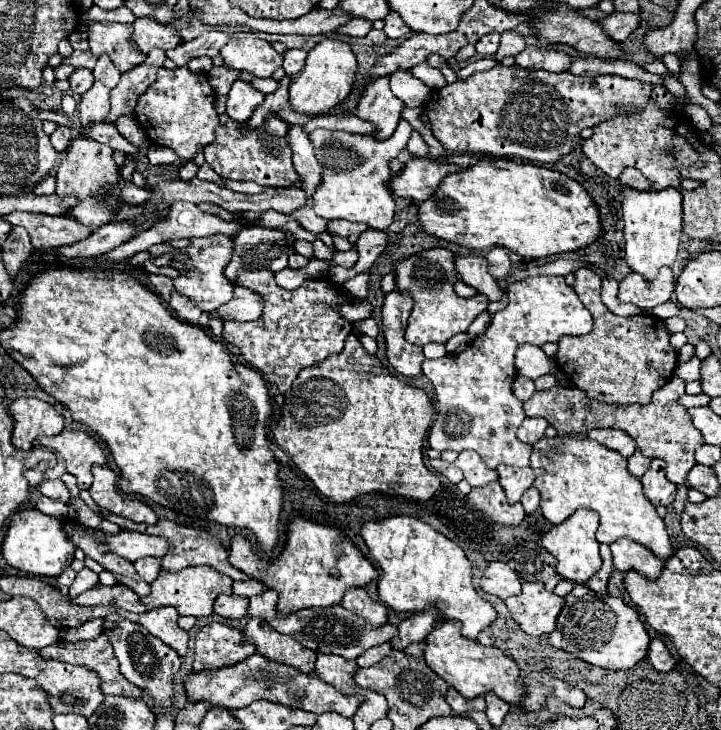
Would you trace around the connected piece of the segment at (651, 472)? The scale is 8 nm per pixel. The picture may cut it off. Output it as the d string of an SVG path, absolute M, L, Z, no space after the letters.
M652 459L650 469L646 471L646 475L640 481L644 487L646 499L650 499L654 507L670 505L674 501L676 485L666 479L666 463L662 459Z

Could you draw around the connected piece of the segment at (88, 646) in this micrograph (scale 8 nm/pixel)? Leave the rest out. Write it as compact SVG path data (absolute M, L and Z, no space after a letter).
M102 633L90 641L58 641L56 645L48 645L44 651L38 651L44 659L58 659L88 667L96 671L100 677L100 687L104 695L122 695L122 697L140 697L142 689L124 679L118 669L118 659L112 651L108 637Z

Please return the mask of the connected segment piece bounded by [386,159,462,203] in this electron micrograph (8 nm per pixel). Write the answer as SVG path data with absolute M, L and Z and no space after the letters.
M410 159L398 175L386 183L386 187L400 197L410 197L416 203L426 201L440 185L440 181L452 171L460 171L458 165L442 165L428 159Z

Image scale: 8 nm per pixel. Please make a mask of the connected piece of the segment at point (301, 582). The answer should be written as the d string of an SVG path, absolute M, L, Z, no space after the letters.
M294 517L290 521L288 543L278 559L262 561L258 555L254 555L250 543L238 535L232 539L230 563L248 577L262 581L266 589L278 591L276 617L288 617L290 613L310 607L338 605L346 589L366 587L374 577L378 577L376 569L338 529L318 525L302 517Z

